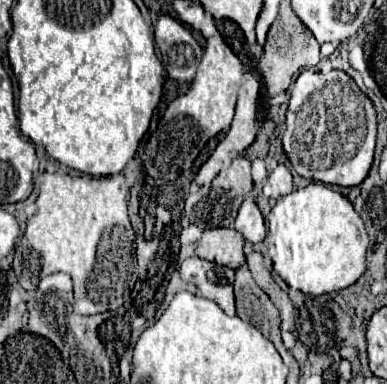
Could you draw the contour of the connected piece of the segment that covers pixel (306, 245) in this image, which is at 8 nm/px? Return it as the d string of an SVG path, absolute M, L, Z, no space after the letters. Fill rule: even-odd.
M309 183L281 197L269 217L267 247L273 269L281 279L301 293L323 295L353 285L365 271L369 237L363 219L355 213L351 201L323 183Z

